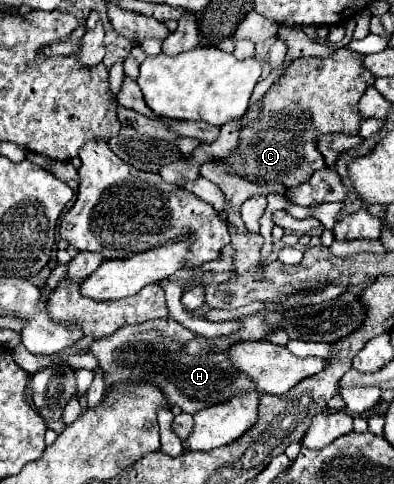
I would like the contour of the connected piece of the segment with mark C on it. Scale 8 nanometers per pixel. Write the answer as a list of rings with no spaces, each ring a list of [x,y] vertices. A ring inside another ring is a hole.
[[[339,48],[327,58],[317,58],[317,56],[307,56],[307,58],[297,58],[293,60],[285,74],[269,88],[269,92],[255,102],[247,114],[241,118],[241,134],[239,134],[239,144],[235,150],[231,150],[229,156],[221,158],[225,164],[233,168],[235,174],[247,178],[249,182],[281,182],[285,188],[295,188],[311,178],[313,172],[325,168],[323,156],[317,148],[317,140],[323,134],[359,134],[359,124],[363,122],[363,116],[357,108],[359,98],[363,92],[375,84],[375,76],[363,66],[363,54],[351,52],[347,48]]]

